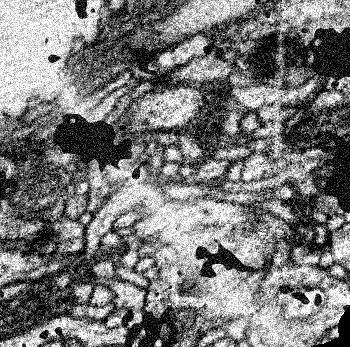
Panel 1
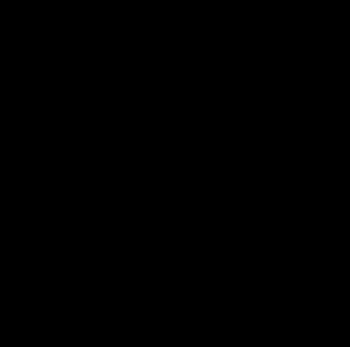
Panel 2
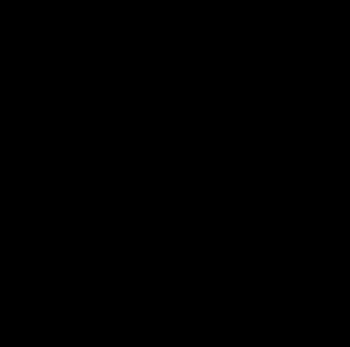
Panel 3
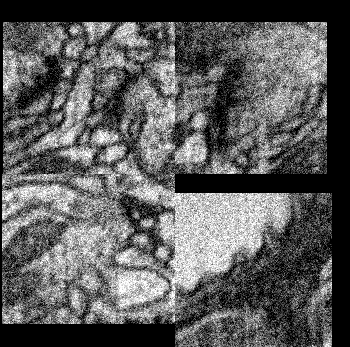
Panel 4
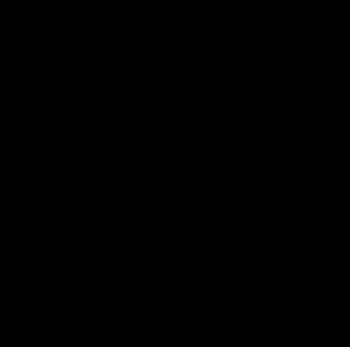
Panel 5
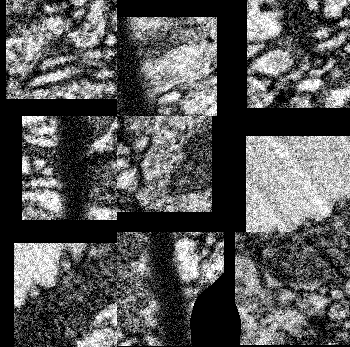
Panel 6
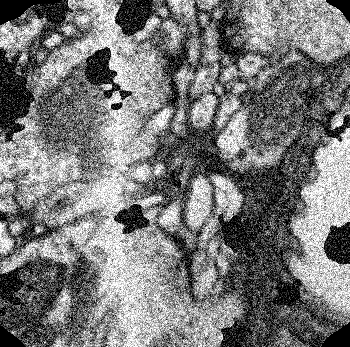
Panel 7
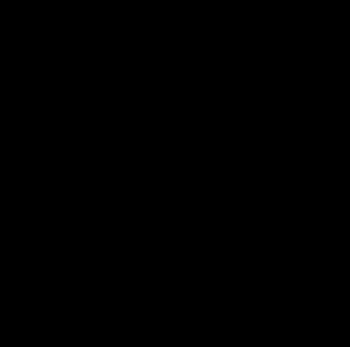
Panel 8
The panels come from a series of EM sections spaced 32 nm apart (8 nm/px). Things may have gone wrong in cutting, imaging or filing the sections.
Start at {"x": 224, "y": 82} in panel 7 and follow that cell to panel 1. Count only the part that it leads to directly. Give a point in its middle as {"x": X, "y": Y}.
{"x": 76, "y": 206}

